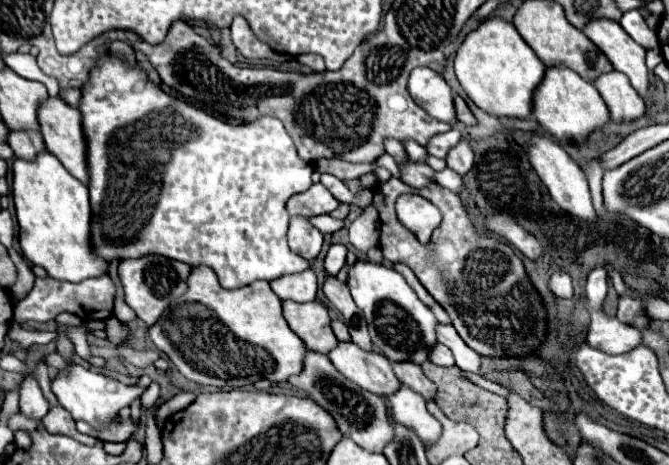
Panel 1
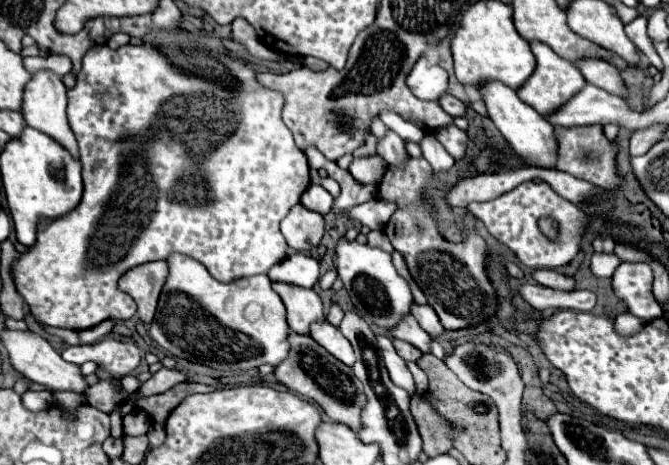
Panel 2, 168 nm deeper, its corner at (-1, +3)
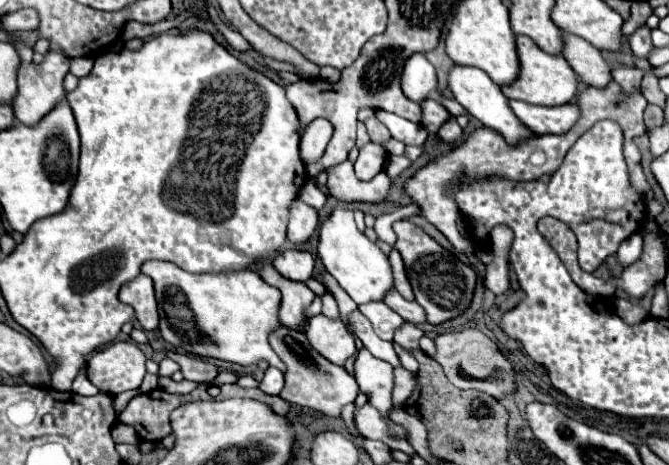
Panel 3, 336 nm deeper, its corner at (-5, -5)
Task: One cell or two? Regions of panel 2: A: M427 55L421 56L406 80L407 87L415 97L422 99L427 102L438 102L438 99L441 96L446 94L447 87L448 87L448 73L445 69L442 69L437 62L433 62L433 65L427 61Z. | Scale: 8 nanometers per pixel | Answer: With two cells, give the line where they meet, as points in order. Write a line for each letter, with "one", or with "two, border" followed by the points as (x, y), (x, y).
A: one

